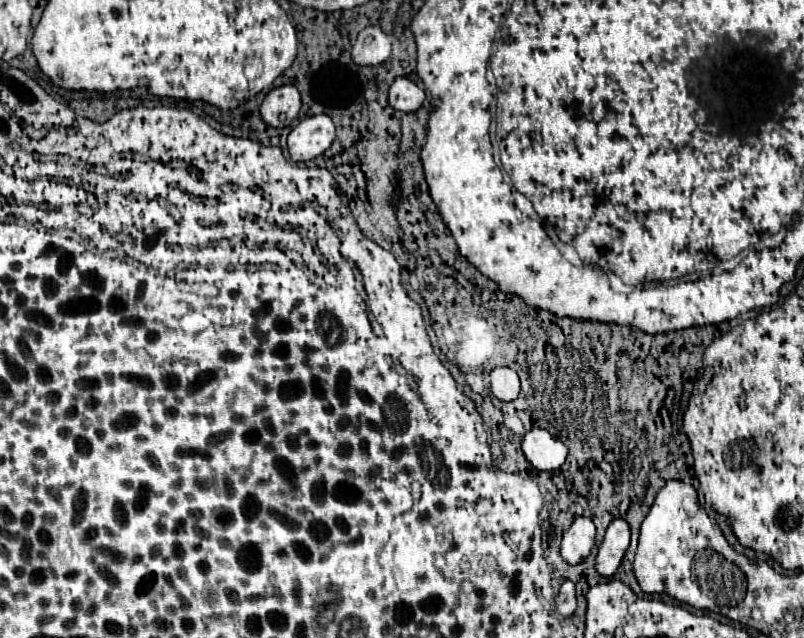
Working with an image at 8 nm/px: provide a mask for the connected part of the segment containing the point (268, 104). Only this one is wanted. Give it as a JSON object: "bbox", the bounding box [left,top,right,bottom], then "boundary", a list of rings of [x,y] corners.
{"bbox":[261,84,301,128],"boundary":[[[287,84],[281,88],[273,88],[263,104],[261,104],[261,118],[271,128],[287,128],[299,118],[301,98],[295,86]]]}

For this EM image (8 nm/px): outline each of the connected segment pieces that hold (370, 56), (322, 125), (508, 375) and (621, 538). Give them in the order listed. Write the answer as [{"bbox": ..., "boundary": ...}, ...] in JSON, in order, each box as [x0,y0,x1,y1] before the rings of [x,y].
[{"bbox":[351,26,391,66],"boundary":[[[367,26],[365,30],[361,30],[351,50],[353,62],[361,66],[377,66],[385,62],[389,54],[391,54],[391,42],[379,26]]]},{"bbox":[289,114,335,162],"boundary":[[[327,114],[303,118],[289,134],[289,154],[293,162],[309,162],[331,148],[335,124]]]},{"bbox":[491,368,519,402],"boundary":[[[495,368],[491,374],[491,392],[503,402],[511,402],[519,396],[519,376],[511,368]]]},{"bbox":[595,518,629,578],"boundary":[[[617,518],[609,524],[605,538],[599,546],[599,554],[595,558],[595,570],[603,578],[611,578],[621,566],[621,560],[629,546],[629,536],[629,524],[623,518]]]}]

